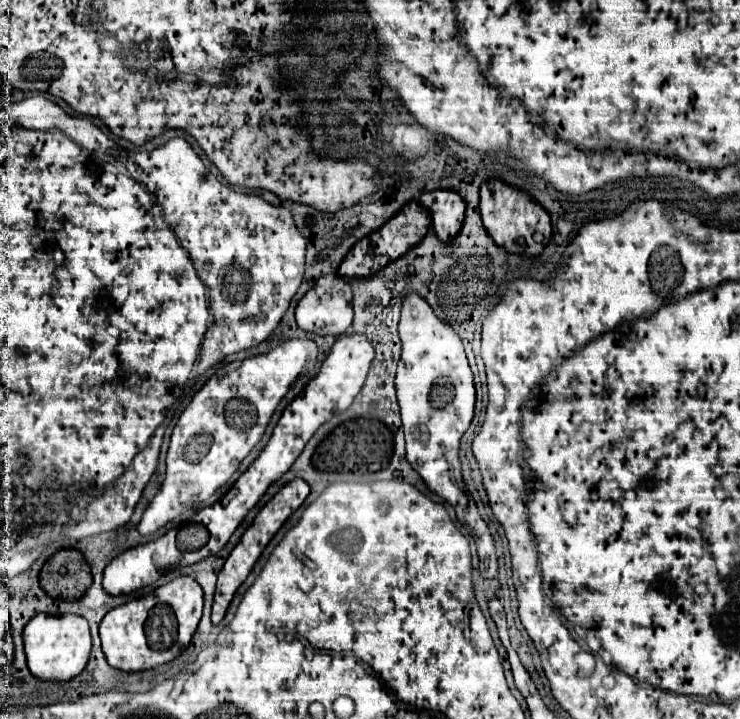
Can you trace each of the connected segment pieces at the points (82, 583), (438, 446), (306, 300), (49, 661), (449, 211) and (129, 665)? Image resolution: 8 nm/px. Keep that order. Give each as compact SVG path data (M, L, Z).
M73 548L57 550L41 568L41 588L55 600L77 600L91 586L91 570L83 554Z
M417 292L407 294L403 300L399 336L403 350L397 364L395 390L407 440L407 460L425 480L425 484L455 508L457 518L465 518L465 526L469 526L469 532L477 544L479 574L487 574L481 577L497 578L493 536L479 516L473 498L467 494L461 478L461 462L457 456L459 440L473 420L475 406L473 372L467 364L463 342L449 324L435 316L433 308Z
M327 274L321 276L315 286L299 300L295 308L297 324L305 332L315 332L315 334L331 334L331 336L341 336L351 328L353 322L353 306L351 306L351 286L343 276L337 274Z
M37 614L23 628L23 644L27 654L27 666L33 676L41 680L71 680L75 678L87 664L91 652L91 634L89 624L83 616L75 614Z
M433 190L421 194L419 202L429 208L433 218L433 228L439 240L449 242L455 238L463 224L465 200L457 190Z
M179 576L139 600L107 612L99 634L107 662L125 672L149 670L177 658L191 642L203 610L203 590L191 576Z

